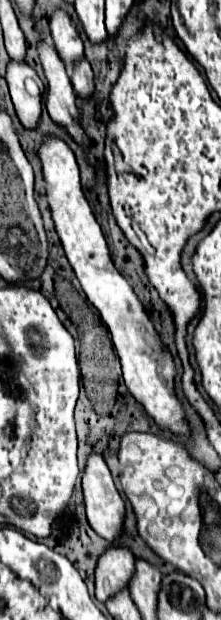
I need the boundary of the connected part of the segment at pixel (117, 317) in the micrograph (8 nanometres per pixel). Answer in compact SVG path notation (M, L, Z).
M46 134L38 148L38 158L42 162L46 200L50 204L58 238L64 246L64 254L70 266L74 268L88 302L94 304L94 308L100 312L104 324L112 334L112 342L122 362L124 382L128 390L146 408L146 412L156 420L158 426L168 428L174 434L186 434L188 426L184 420L184 410L180 400L174 398L174 360L164 348L160 336L156 334L150 318L146 316L130 284L124 280L124 276L114 268L110 260L110 252L102 236L102 230L82 192L74 152L68 148L64 140Z

